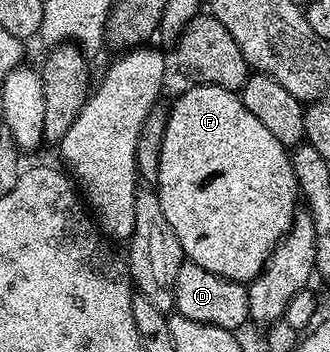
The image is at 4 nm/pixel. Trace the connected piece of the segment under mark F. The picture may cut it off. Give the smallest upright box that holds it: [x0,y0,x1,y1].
[156,84,300,284]

